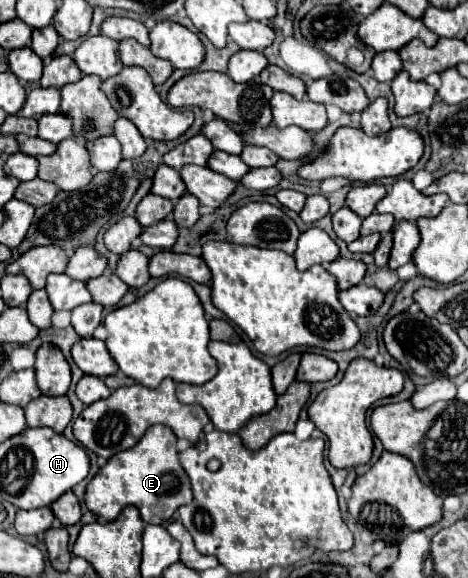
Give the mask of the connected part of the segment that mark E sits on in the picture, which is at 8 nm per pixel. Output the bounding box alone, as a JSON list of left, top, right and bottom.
[84,424,192,524]

